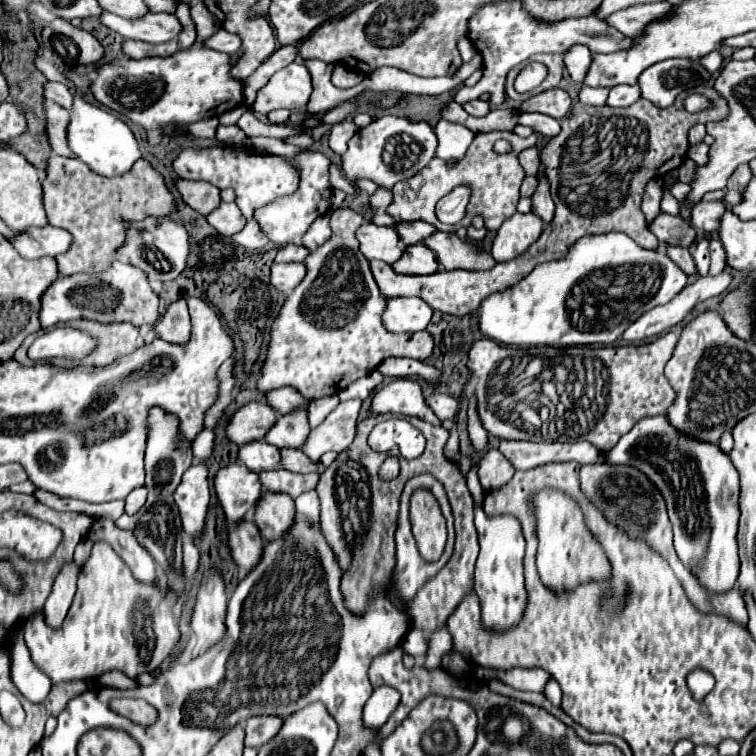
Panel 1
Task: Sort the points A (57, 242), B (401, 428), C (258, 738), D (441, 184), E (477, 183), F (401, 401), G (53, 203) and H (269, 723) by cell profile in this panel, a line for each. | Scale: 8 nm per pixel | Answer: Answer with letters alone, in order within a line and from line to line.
A
B
C H
D E
F
G

